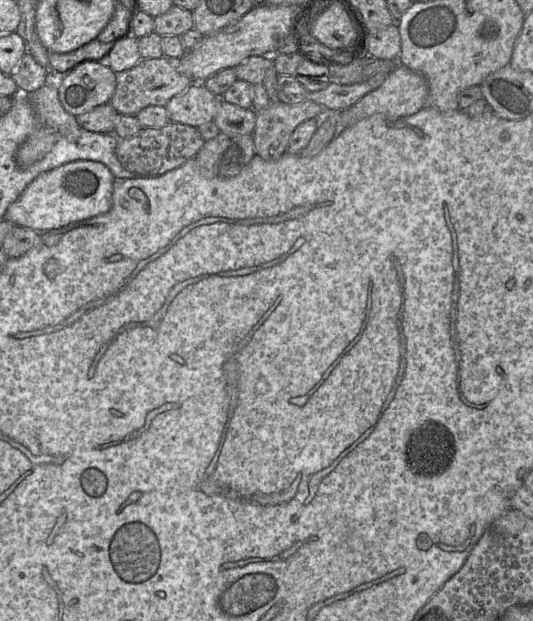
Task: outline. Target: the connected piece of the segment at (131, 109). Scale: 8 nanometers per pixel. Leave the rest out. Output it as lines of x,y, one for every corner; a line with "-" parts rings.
165,57
141,59
132,68
116,73
115,91
109,100
109,104
122,115
136,115
148,106
165,106
171,98
183,93
193,82
180,70
180,58

